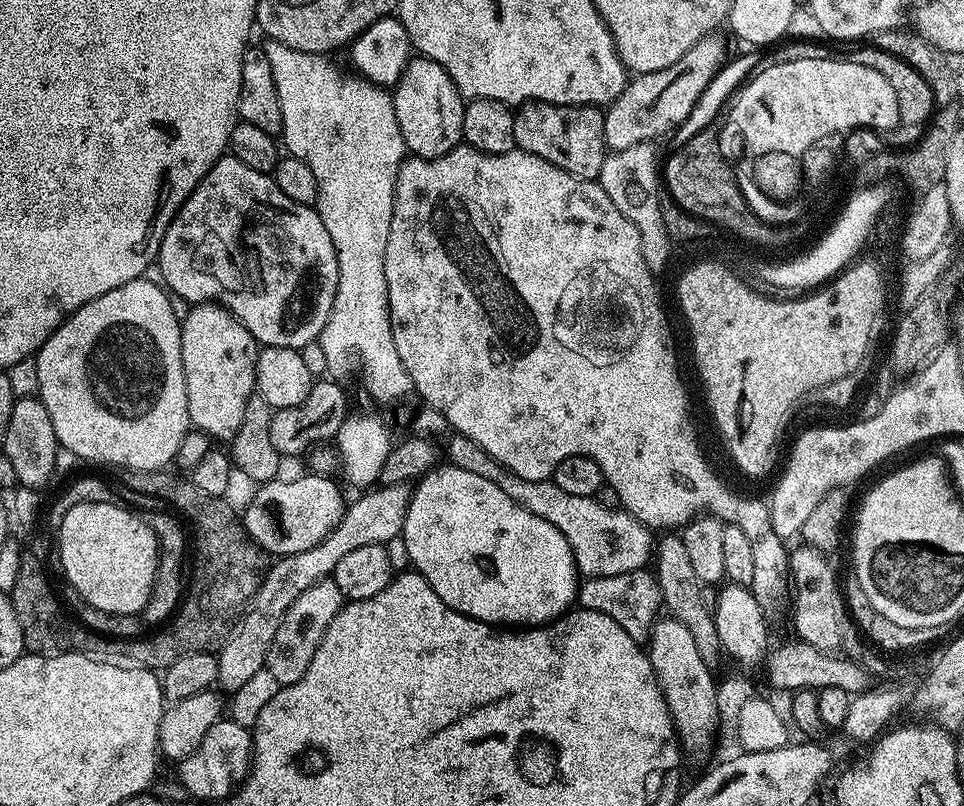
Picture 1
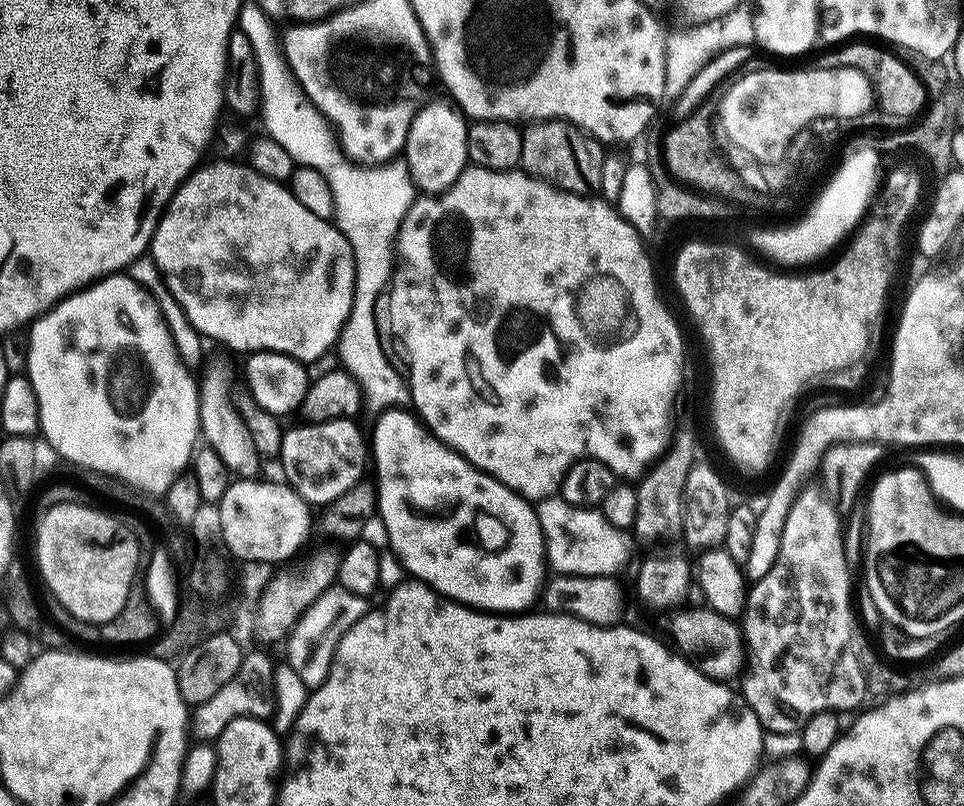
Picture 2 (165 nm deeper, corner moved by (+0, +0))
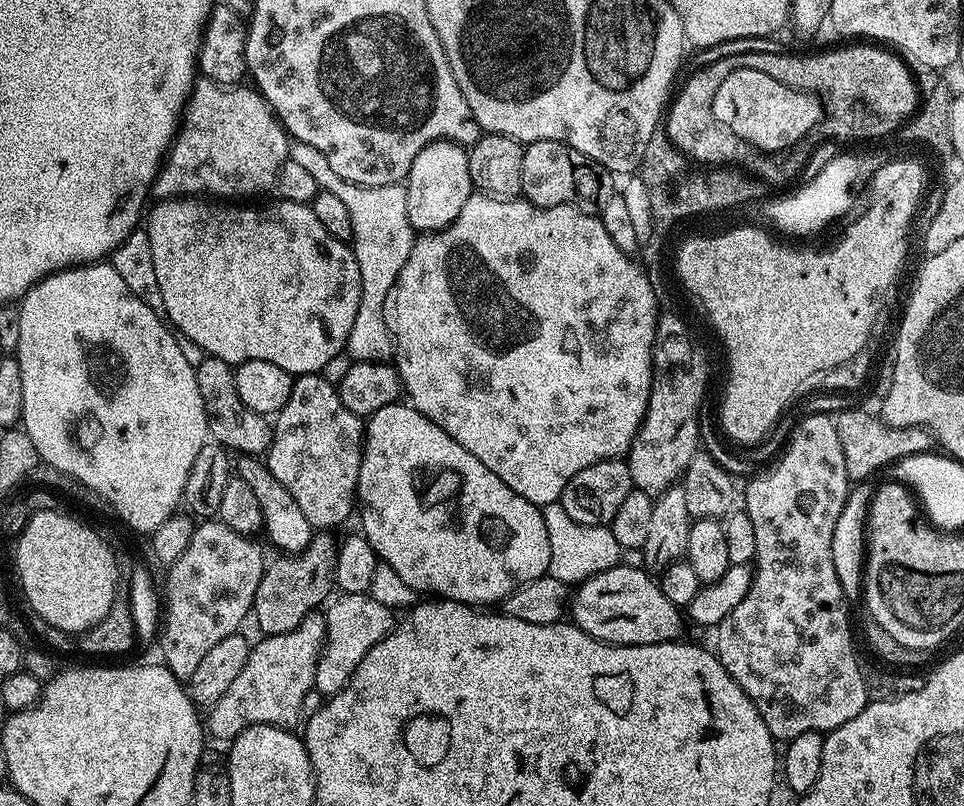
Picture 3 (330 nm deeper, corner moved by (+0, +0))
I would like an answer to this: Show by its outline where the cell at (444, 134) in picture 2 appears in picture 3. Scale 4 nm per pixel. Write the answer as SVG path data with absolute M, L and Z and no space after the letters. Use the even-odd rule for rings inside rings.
M436 140L427 144L410 166L406 187L408 217L413 229L420 234L440 232L462 214L462 206L466 206L474 194L467 151L454 140Z

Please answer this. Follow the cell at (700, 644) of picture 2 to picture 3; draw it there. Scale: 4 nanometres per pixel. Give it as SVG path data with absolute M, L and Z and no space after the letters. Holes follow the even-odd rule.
M627 562L575 585L570 616L571 612L575 627L604 644L666 644L675 641L686 625L681 609L662 594L659 583L643 567L631 568Z

